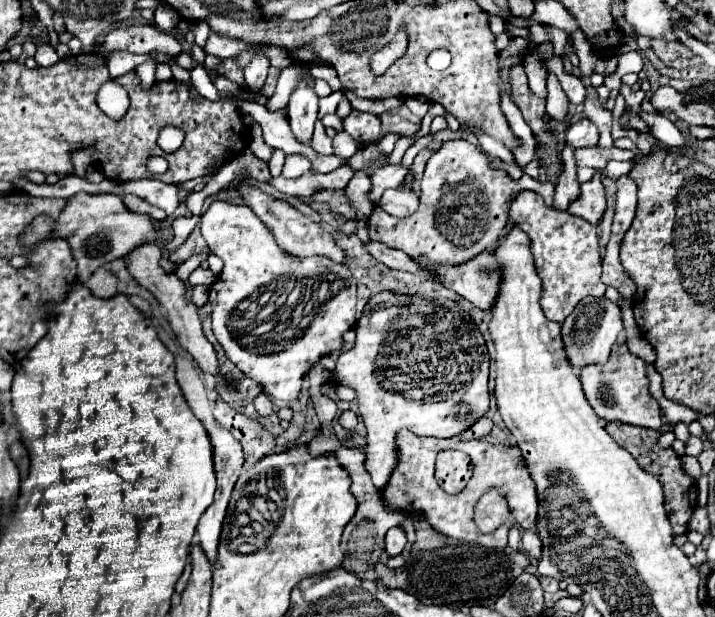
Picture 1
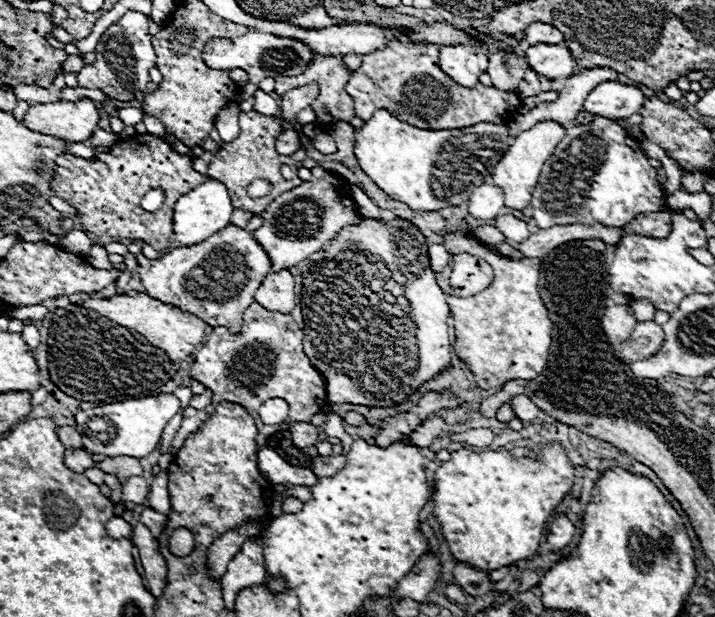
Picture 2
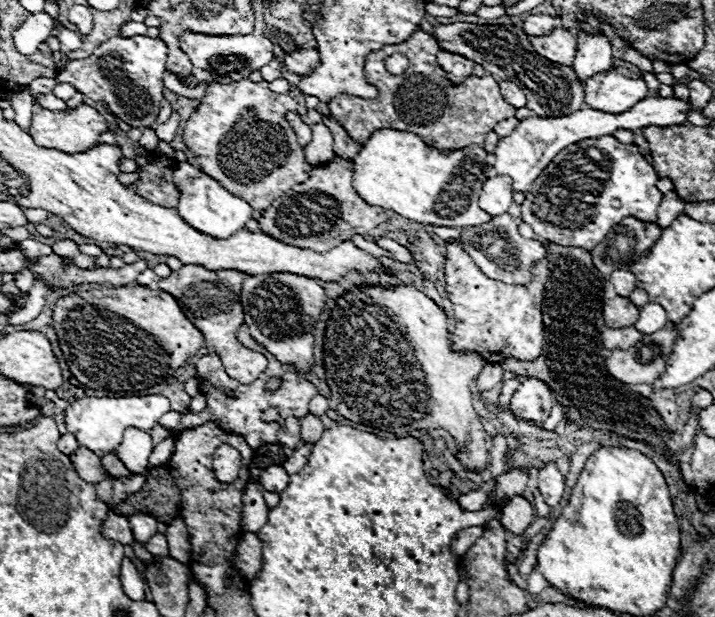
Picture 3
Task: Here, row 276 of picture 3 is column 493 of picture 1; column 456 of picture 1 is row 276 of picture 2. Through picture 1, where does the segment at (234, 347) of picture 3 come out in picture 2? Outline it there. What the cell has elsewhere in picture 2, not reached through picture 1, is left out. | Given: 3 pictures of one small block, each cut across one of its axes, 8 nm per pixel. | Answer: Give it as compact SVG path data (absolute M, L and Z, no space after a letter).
M230 226L202 244L174 248L158 260L146 260L140 254L138 266L148 296L186 308L186 312L198 316L212 328L226 326L232 334L238 334L242 314L254 302L254 290L258 290L258 284L262 284L264 276L270 272L270 258L250 232Z

